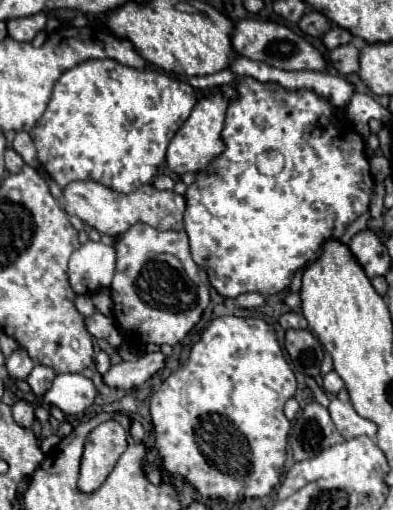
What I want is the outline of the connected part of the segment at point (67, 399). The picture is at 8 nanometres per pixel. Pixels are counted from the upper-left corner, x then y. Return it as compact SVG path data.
M57 374L43 402L59 406L66 415L81 415L95 402L95 396L95 384L89 378L81 374Z

